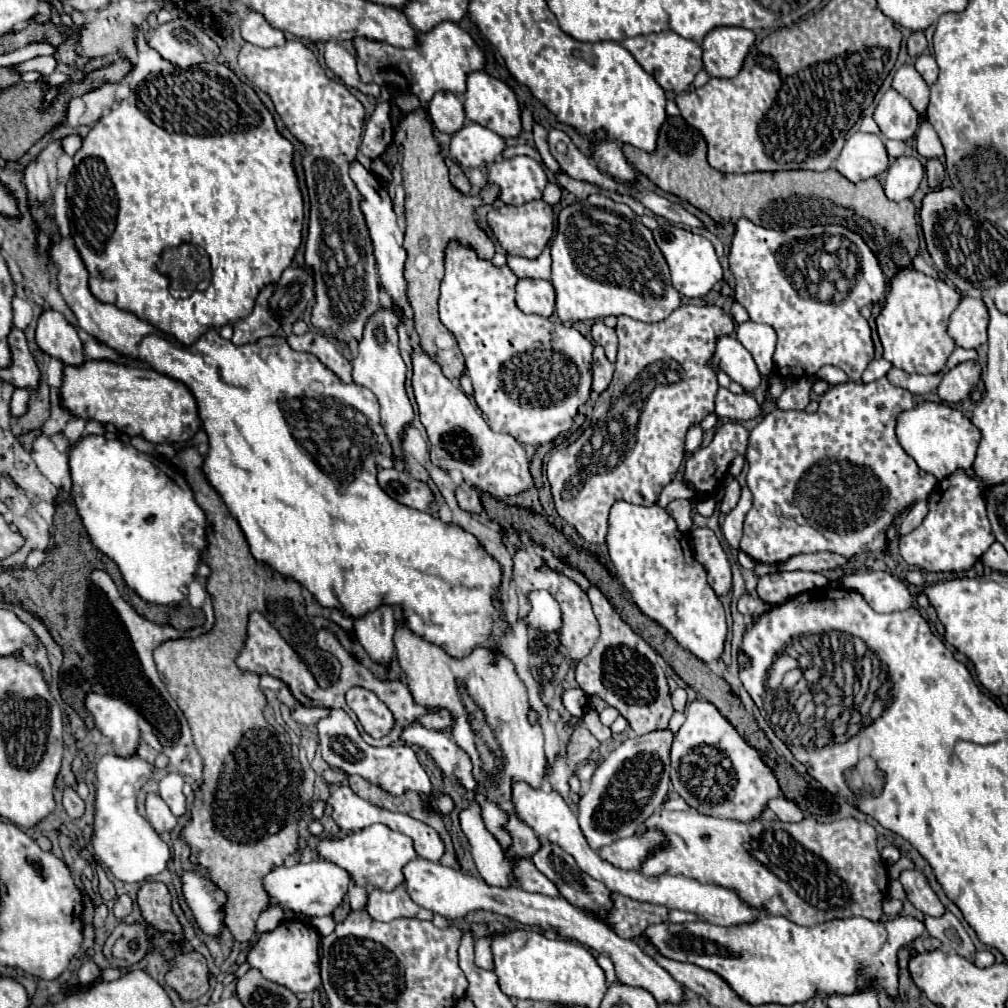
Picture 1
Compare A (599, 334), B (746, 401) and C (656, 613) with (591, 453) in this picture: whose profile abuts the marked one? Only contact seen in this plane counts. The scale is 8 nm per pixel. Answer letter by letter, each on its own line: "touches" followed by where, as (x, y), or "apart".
A: touches (617, 344)
B: touches (714, 399)
C: touches (624, 501)

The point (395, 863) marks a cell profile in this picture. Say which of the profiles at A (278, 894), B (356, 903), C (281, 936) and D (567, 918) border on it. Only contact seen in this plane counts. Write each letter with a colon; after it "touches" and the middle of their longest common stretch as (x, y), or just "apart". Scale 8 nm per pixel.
A: touches (340, 867)
B: touches (362, 885)
C: apart
D: touches (403, 867)

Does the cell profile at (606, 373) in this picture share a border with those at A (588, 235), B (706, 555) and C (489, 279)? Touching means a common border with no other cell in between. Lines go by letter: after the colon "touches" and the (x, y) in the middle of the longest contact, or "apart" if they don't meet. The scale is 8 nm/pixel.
A: apart
B: apart
C: touches (591, 369)

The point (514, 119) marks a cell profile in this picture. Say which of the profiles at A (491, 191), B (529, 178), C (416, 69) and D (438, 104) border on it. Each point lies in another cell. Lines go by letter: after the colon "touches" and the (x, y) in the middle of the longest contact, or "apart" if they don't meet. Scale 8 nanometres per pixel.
A: apart
B: apart
C: touches (466, 78)
D: touches (462, 108)

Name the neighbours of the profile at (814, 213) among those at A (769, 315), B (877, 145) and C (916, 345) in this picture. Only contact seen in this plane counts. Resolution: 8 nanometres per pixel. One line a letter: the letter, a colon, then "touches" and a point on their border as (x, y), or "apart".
A: touches (824, 224)
B: touches (853, 181)
C: touches (900, 270)

